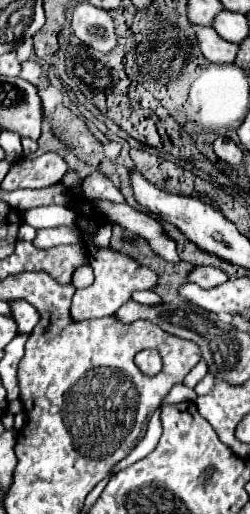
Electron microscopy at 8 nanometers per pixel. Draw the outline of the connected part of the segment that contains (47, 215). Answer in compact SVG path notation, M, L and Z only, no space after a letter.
M48 205L48 207L36 207L24 213L28 215L28 225L42 229L42 227L56 227L56 225L70 225L74 227L74 213L60 207L60 205Z

